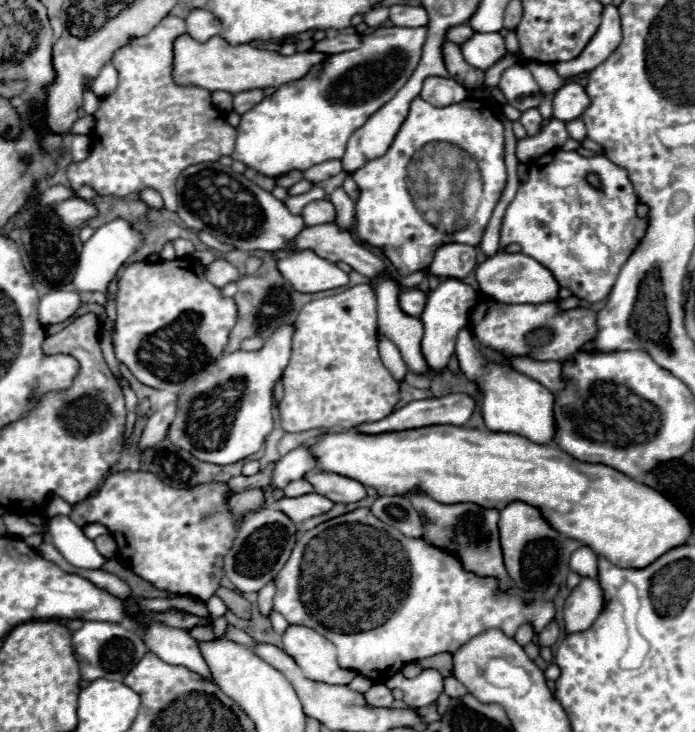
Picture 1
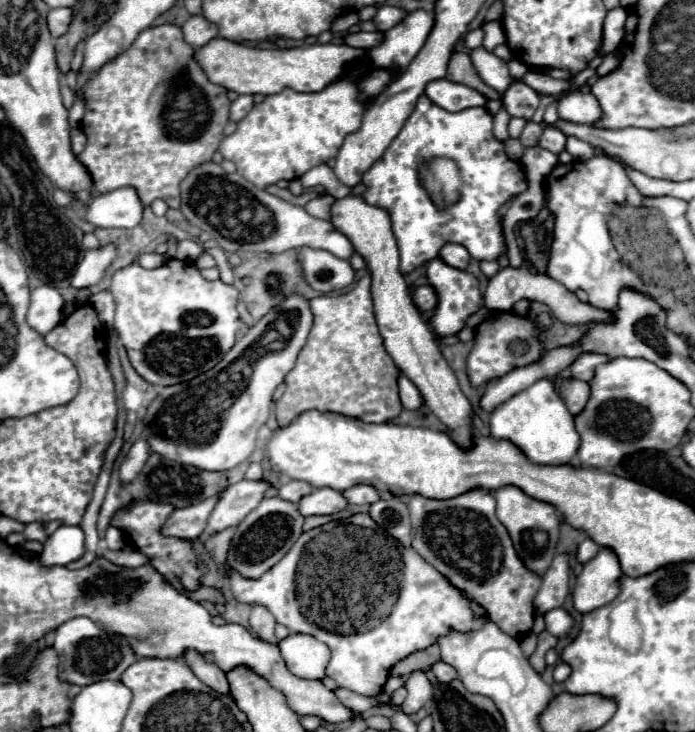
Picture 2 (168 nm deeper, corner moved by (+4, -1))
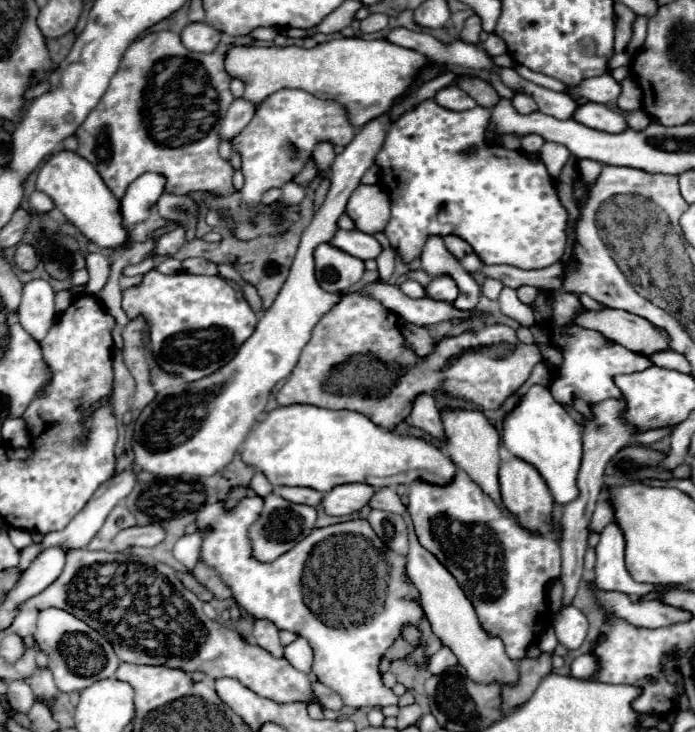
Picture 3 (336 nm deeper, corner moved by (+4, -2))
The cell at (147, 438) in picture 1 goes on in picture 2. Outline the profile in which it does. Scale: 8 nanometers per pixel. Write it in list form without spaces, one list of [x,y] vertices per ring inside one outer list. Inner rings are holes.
[[[137,439],[133,443],[133,447],[129,449],[129,453],[125,455],[121,467],[119,467],[119,481],[121,481],[121,485],[131,483],[141,473],[147,457],[149,457],[147,441],[145,439]]]

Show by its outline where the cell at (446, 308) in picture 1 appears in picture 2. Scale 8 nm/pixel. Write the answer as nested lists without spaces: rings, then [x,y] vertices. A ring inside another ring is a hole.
[[[435,257],[435,259],[429,261],[427,277],[429,277],[429,283],[433,285],[433,289],[437,291],[437,297],[439,297],[439,303],[435,307],[435,315],[431,319],[431,327],[433,327],[435,335],[447,337],[447,335],[461,331],[463,325],[465,325],[465,319],[483,305],[477,277],[467,273],[467,271],[461,271],[461,269],[447,265],[441,257]]]

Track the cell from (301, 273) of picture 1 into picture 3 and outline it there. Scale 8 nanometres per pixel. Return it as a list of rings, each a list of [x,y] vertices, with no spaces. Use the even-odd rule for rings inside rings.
[[[319,244],[315,248],[315,276],[323,290],[343,292],[359,282],[363,272],[363,260],[353,258],[329,244]]]

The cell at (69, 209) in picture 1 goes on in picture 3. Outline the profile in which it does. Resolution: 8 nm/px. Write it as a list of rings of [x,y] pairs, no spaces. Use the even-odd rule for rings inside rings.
[[[143,174],[135,182],[131,182],[121,198],[121,218],[123,226],[135,226],[149,218],[151,206],[163,194],[163,176],[159,174]]]

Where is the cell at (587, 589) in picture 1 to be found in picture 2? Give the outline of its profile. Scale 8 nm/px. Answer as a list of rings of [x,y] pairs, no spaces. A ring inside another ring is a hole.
[[[601,547],[577,577],[573,589],[575,609],[589,613],[611,603],[619,595],[619,577],[623,577],[623,571],[617,555],[609,547]]]

